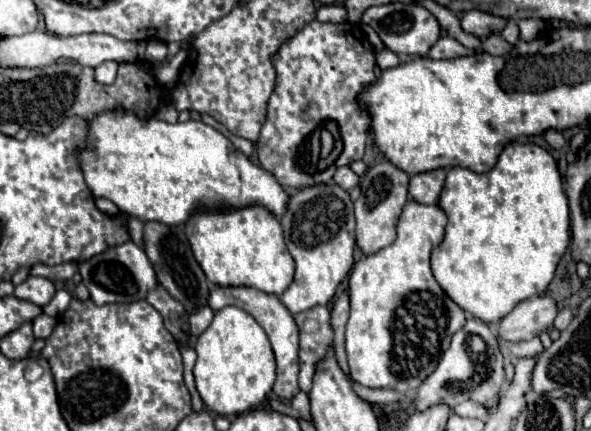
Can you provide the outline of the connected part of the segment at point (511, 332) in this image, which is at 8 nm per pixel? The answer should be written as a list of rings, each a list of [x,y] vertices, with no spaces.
[[[541,294],[517,304],[501,322],[499,334],[505,340],[519,342],[539,336],[557,316],[557,304],[551,296]]]

